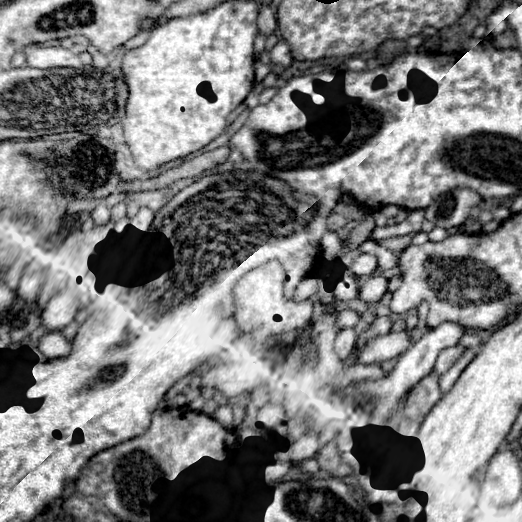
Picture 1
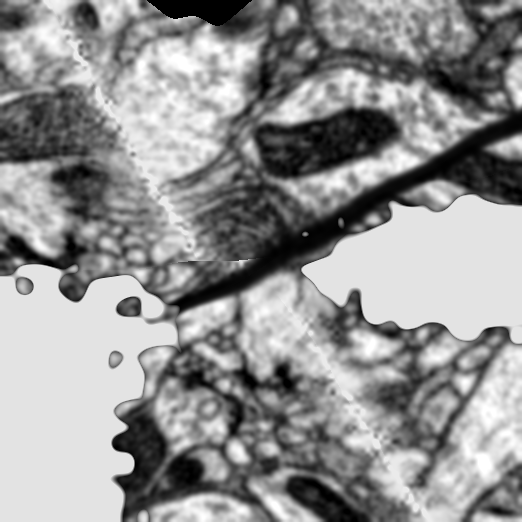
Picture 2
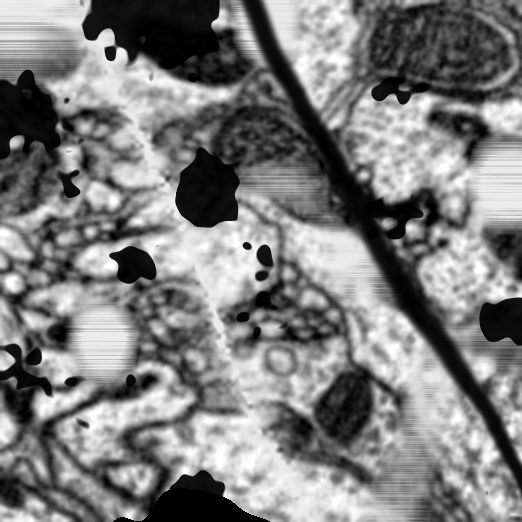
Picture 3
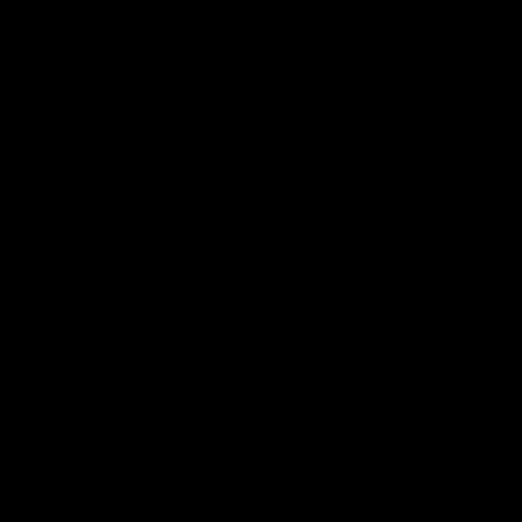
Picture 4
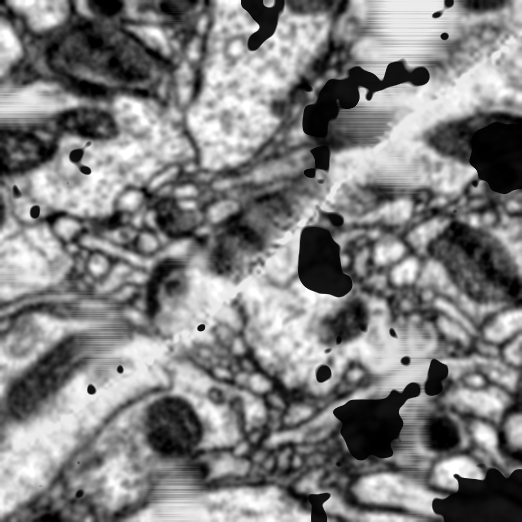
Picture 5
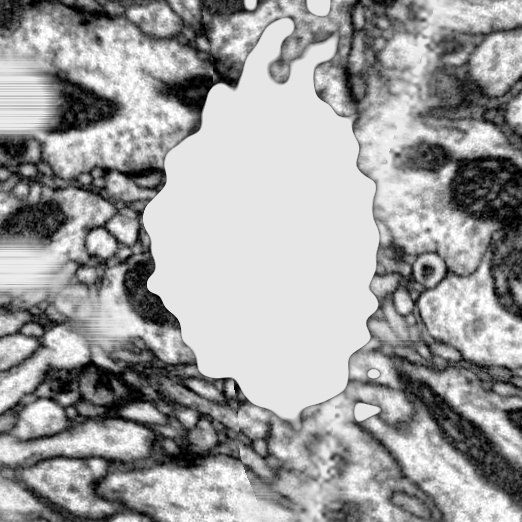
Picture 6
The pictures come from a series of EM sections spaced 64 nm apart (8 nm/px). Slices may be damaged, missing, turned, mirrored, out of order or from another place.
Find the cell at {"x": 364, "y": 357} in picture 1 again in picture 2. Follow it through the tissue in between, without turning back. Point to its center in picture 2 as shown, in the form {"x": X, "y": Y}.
{"x": 364, "y": 347}

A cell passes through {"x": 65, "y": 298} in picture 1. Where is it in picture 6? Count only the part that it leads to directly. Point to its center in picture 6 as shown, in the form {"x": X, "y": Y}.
{"x": 402, "y": 302}

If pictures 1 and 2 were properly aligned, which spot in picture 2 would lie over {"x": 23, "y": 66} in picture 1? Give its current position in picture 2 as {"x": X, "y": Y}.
{"x": 43, "y": 83}

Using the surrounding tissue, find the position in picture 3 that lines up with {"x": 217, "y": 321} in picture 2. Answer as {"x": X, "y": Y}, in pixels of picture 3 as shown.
{"x": 296, "y": 262}

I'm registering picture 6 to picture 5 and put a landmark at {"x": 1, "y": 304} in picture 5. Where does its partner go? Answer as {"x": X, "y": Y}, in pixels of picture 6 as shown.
{"x": 488, "y": 362}

